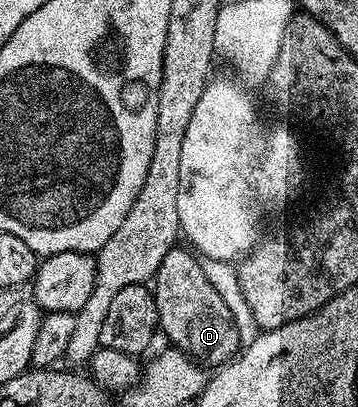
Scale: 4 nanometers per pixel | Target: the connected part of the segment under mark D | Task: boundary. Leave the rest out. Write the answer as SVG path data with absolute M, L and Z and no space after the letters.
M174 245L153 276L151 290L157 306L160 334L166 335L173 342L170 344L193 362L216 369L241 351L234 315L209 282L202 260L192 250Z

